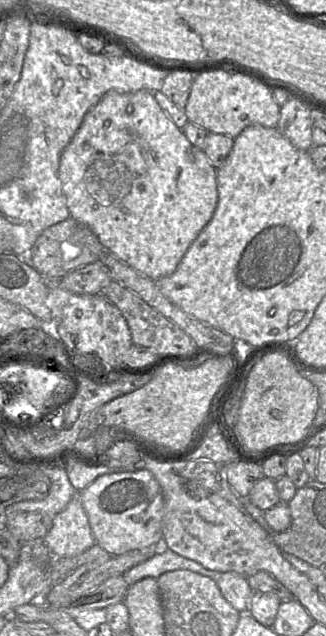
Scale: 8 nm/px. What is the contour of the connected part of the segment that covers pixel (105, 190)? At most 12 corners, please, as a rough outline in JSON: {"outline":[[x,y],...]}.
{"outline":[[107,92],[60,156],[70,216],[171,275],[217,169],[152,92]]}

